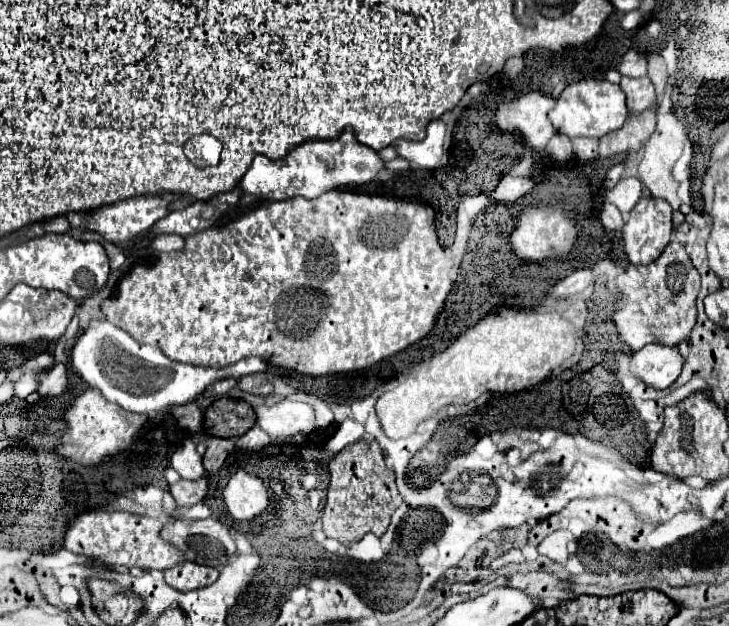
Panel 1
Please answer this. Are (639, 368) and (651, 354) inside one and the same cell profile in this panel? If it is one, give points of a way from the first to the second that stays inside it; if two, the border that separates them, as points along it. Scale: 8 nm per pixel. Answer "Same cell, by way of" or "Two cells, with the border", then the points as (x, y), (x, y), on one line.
Same cell, by way of (642, 359)

